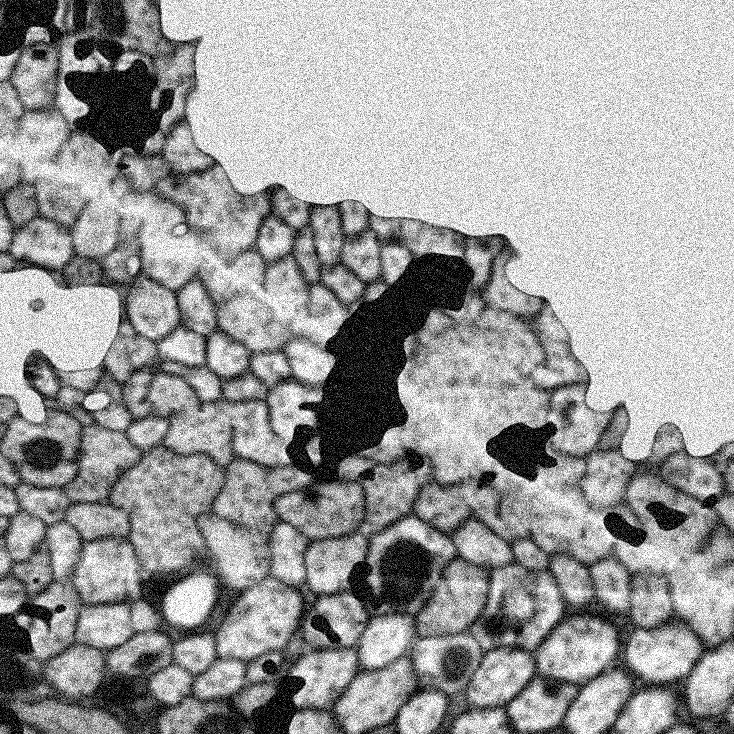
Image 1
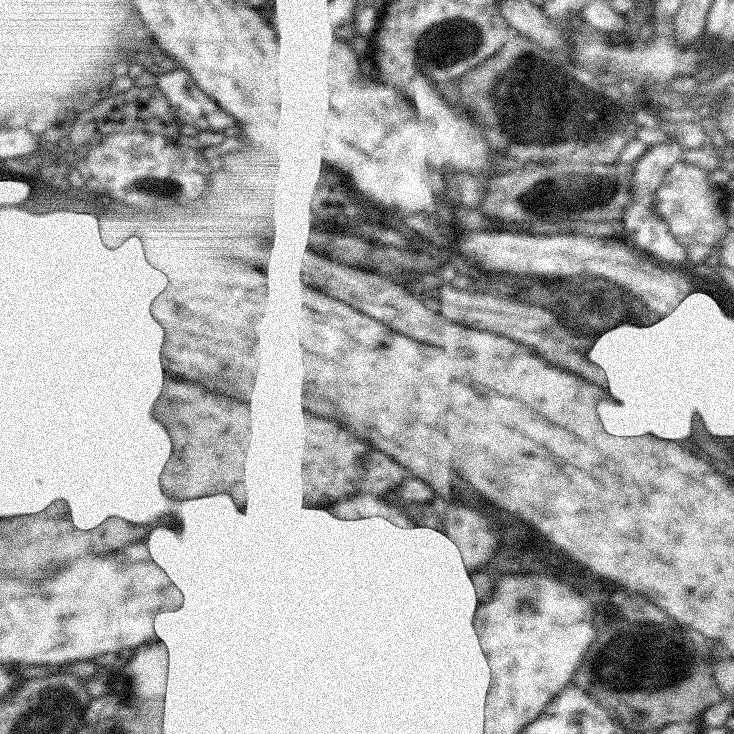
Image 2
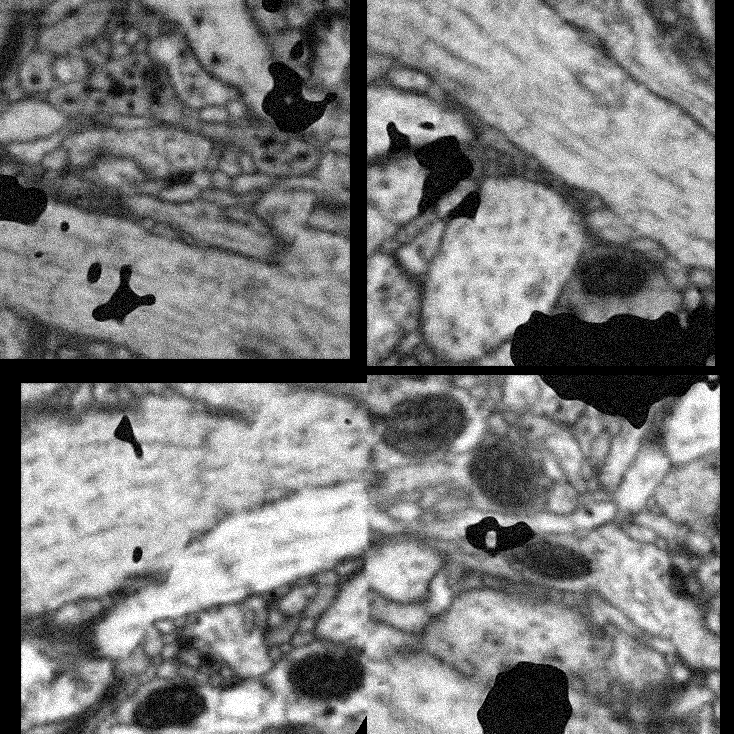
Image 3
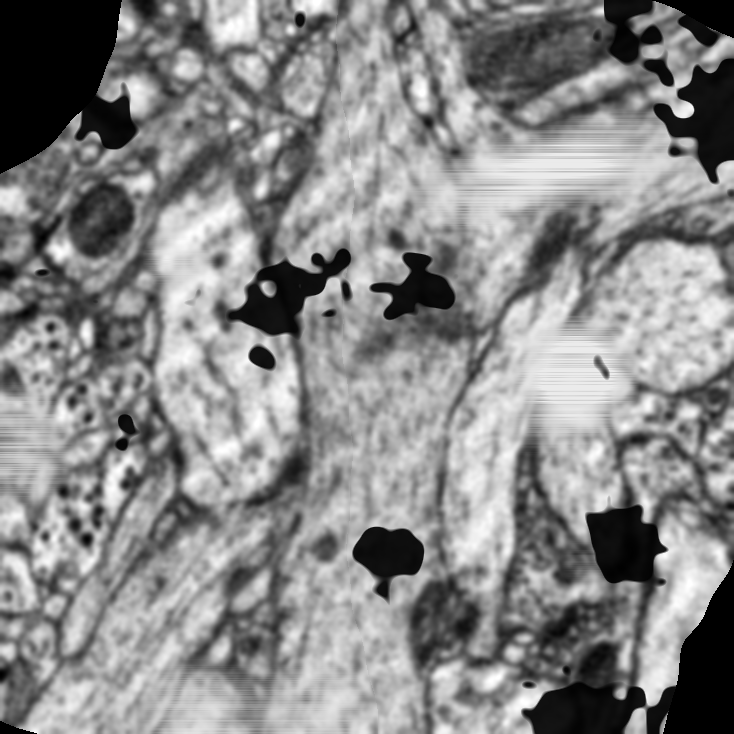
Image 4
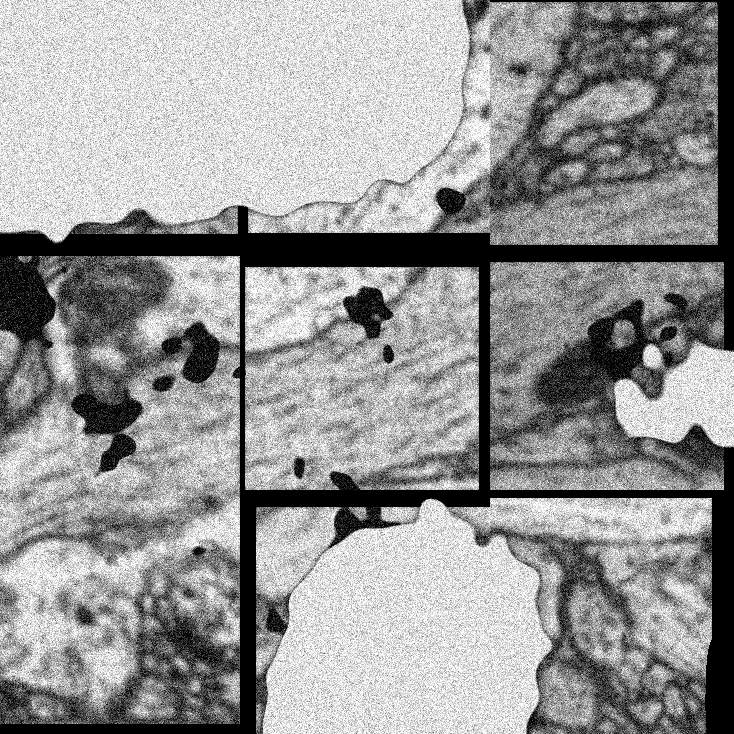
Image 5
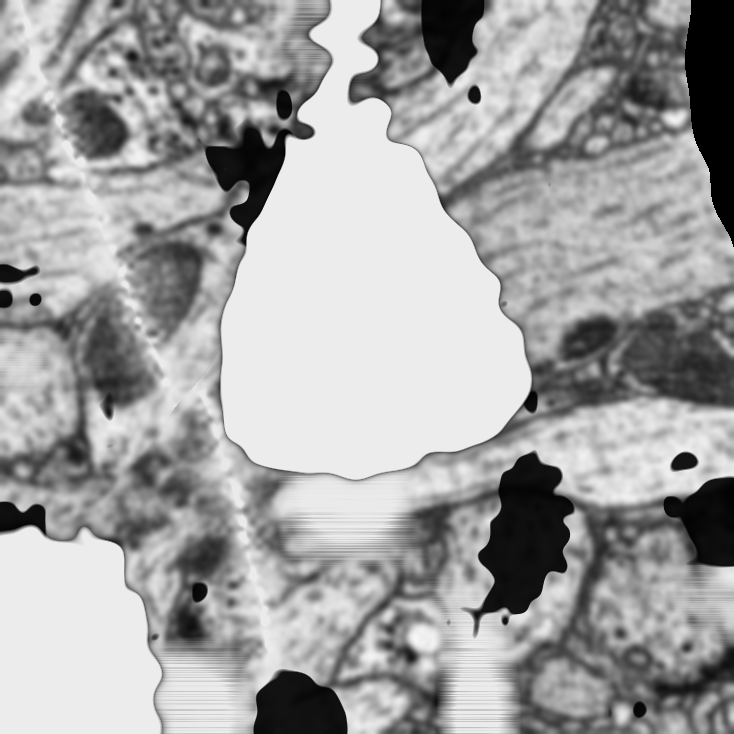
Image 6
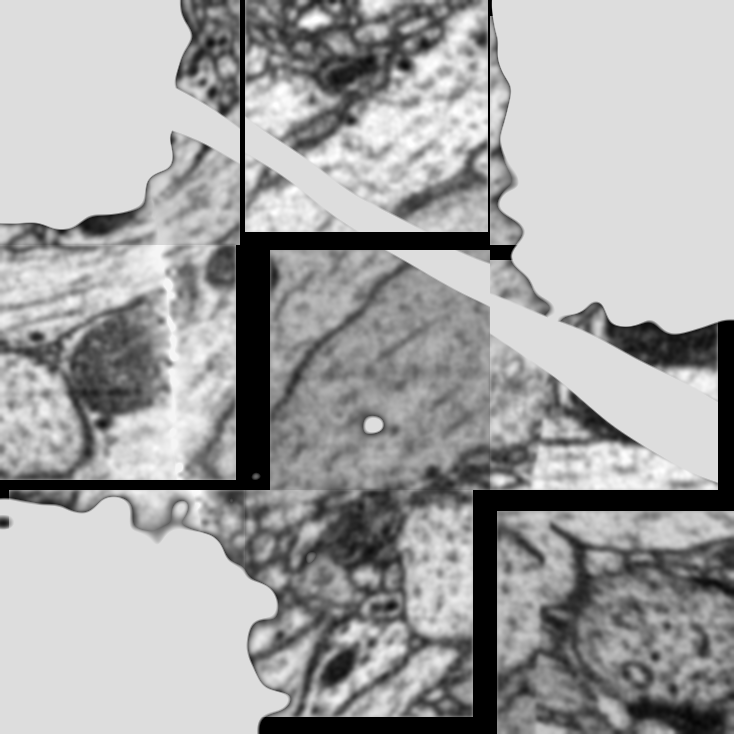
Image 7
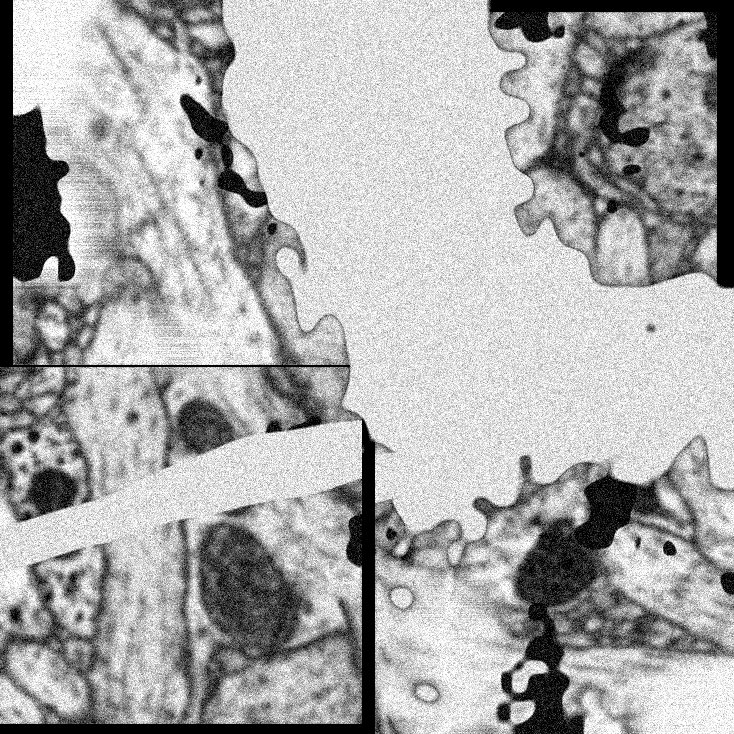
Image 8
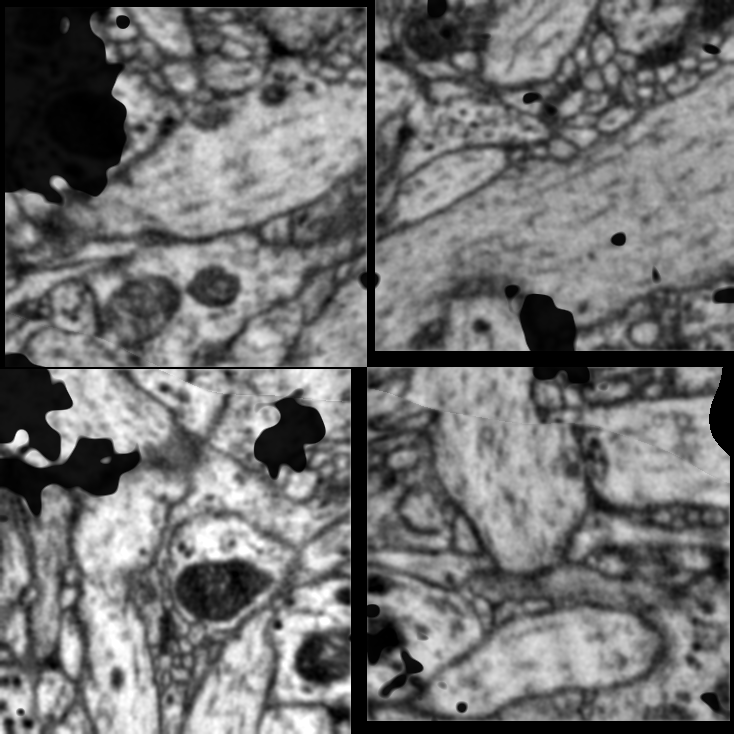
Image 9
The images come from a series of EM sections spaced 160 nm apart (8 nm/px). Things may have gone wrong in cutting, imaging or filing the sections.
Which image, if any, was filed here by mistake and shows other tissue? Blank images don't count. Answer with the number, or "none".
1

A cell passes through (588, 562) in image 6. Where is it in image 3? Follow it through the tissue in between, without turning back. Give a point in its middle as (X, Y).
(501, 270)

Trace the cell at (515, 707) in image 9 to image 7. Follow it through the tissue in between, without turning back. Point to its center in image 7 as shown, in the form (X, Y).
(541, 679)

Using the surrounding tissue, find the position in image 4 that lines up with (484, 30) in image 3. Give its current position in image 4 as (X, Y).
(467, 277)

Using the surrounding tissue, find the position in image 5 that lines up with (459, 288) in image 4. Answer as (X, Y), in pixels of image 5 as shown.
(439, 439)

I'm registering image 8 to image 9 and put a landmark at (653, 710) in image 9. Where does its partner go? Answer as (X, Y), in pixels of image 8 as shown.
(697, 166)

